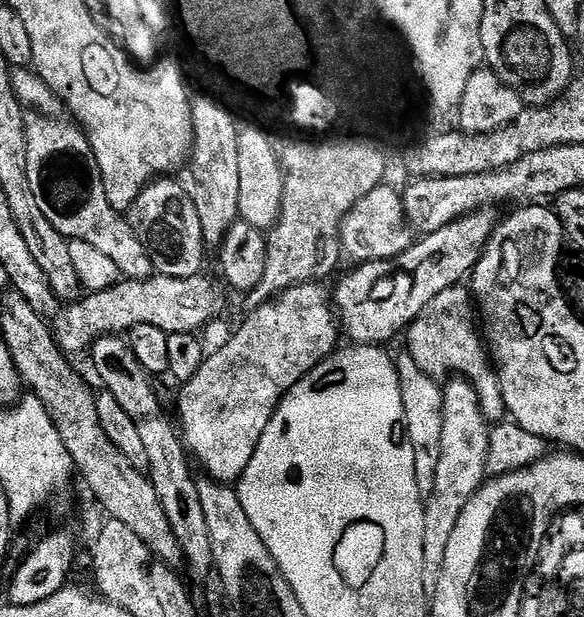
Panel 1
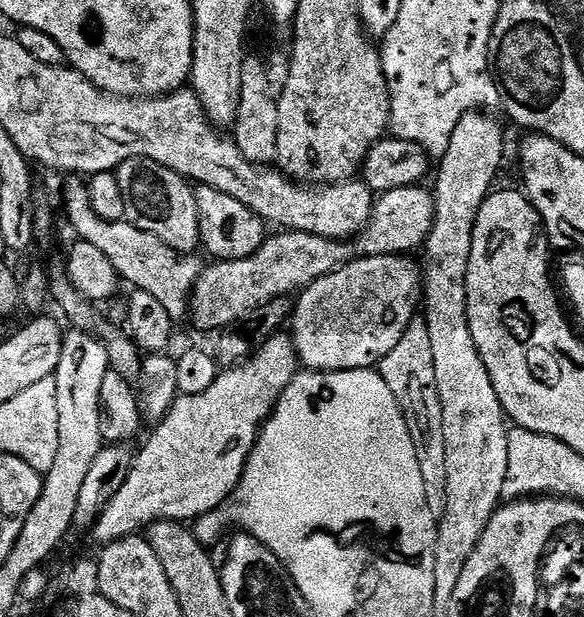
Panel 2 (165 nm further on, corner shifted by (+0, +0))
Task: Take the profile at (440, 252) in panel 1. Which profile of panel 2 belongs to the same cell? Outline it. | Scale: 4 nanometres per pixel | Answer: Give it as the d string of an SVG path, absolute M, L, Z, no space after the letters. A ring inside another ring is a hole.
M366 256L363 258L353 259L344 265L343 268L337 268L335 272L331 272L328 276L315 280L309 288L303 289L299 293L300 301L296 304L296 309L292 312L292 330L290 337L292 346L296 350L299 363L305 369L314 372L353 372L359 368L375 369L381 360L384 360L388 354L403 340L404 332L413 323L412 315L418 312L418 293L421 291L422 285L419 281L417 269L414 267L413 261L404 256Z

